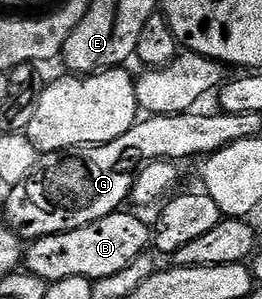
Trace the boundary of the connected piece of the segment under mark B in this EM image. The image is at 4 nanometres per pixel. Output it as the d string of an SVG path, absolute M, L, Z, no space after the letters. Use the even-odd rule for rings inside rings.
M119 210L83 228L33 241L24 252L25 271L47 282L77 276L95 281L117 274L124 266L132 266L136 258L147 255L152 244L152 228L147 221L145 224L140 217L126 211Z

